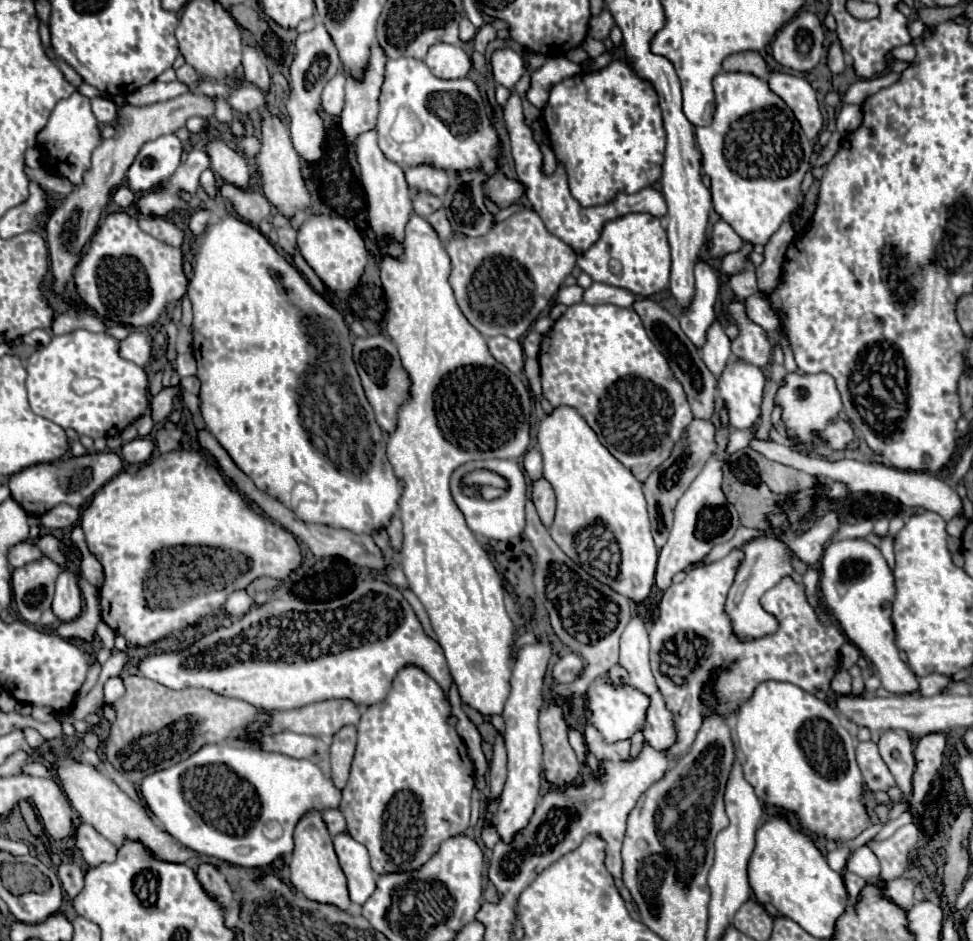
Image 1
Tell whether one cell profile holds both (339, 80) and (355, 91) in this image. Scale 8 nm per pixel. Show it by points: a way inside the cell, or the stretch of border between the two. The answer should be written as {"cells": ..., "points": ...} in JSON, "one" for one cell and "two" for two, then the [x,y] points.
{"cells":"two","points":[[337,119],[341,116],[342,110],[345,106],[345,85],[347,82],[346,75]]}

